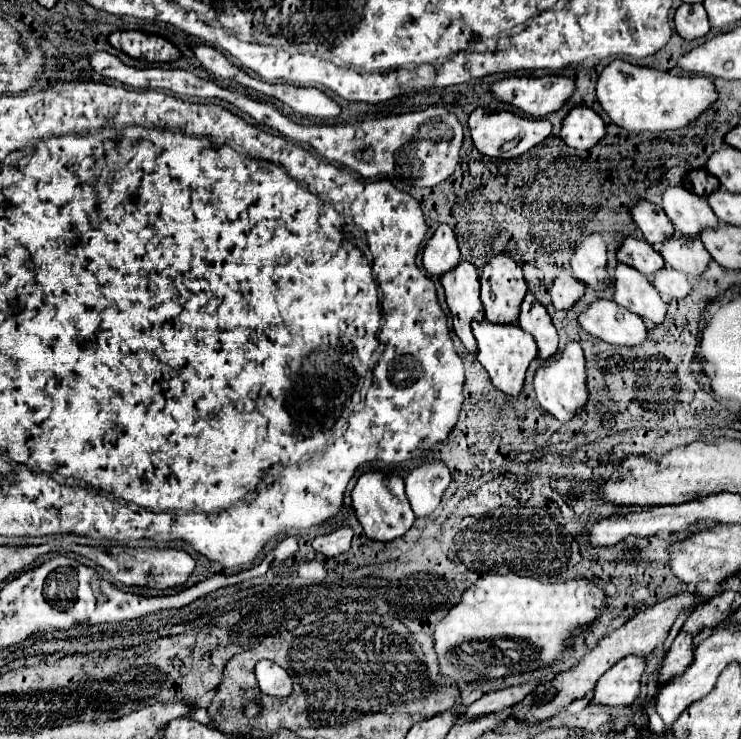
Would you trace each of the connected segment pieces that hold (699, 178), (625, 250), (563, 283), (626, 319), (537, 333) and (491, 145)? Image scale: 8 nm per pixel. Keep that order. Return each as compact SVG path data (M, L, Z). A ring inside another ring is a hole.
M699 168L699 170L691 170L691 172L685 174L683 186L685 186L687 190L691 190L693 194L697 194L697 196L707 196L707 194L711 194L713 190L719 188L719 182L717 182L717 178L713 178L707 170Z
M627 236L623 240L621 248L617 250L617 260L637 268L645 276L651 276L655 270L661 268L661 264L665 264L659 252L655 252L649 242L635 236Z
M563 270L551 286L551 298L553 298L553 306L555 310L567 310L571 308L585 292L583 282L579 282L577 278L571 276L569 270Z
M593 300L577 320L581 328L595 338L617 346L635 346L647 336L643 320L637 314L617 306L613 300Z
M527 292L523 304L521 304L521 314L519 314L519 326L523 330L527 330L539 348L539 358L549 358L557 352L557 330L545 310L545 306L541 302L537 302L537 298Z
M477 108L475 112L471 112L469 116L469 132L471 132L471 140L475 144L475 148L485 154L485 156L493 156L493 158L515 158L525 154L529 148L537 146L539 142L543 142L549 132L551 132L551 122L549 120L535 120L535 118L521 118L513 112L501 110L501 112L489 112L485 108ZM509 144L509 150L503 150L503 146Z

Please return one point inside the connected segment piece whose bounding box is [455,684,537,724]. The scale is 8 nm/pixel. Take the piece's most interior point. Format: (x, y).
(494, 701)

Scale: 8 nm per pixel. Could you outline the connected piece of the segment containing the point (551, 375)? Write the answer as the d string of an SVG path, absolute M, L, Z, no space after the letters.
M567 342L563 354L549 366L541 366L535 372L535 394L537 402L543 410L551 412L557 420L569 420L575 412L583 410L587 402L587 388L585 388L585 358L579 342Z

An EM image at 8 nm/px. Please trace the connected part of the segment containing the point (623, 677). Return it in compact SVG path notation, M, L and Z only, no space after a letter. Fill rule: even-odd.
M629 656L611 666L595 686L591 704L595 706L629 706L641 690L641 674L645 670L645 658Z

